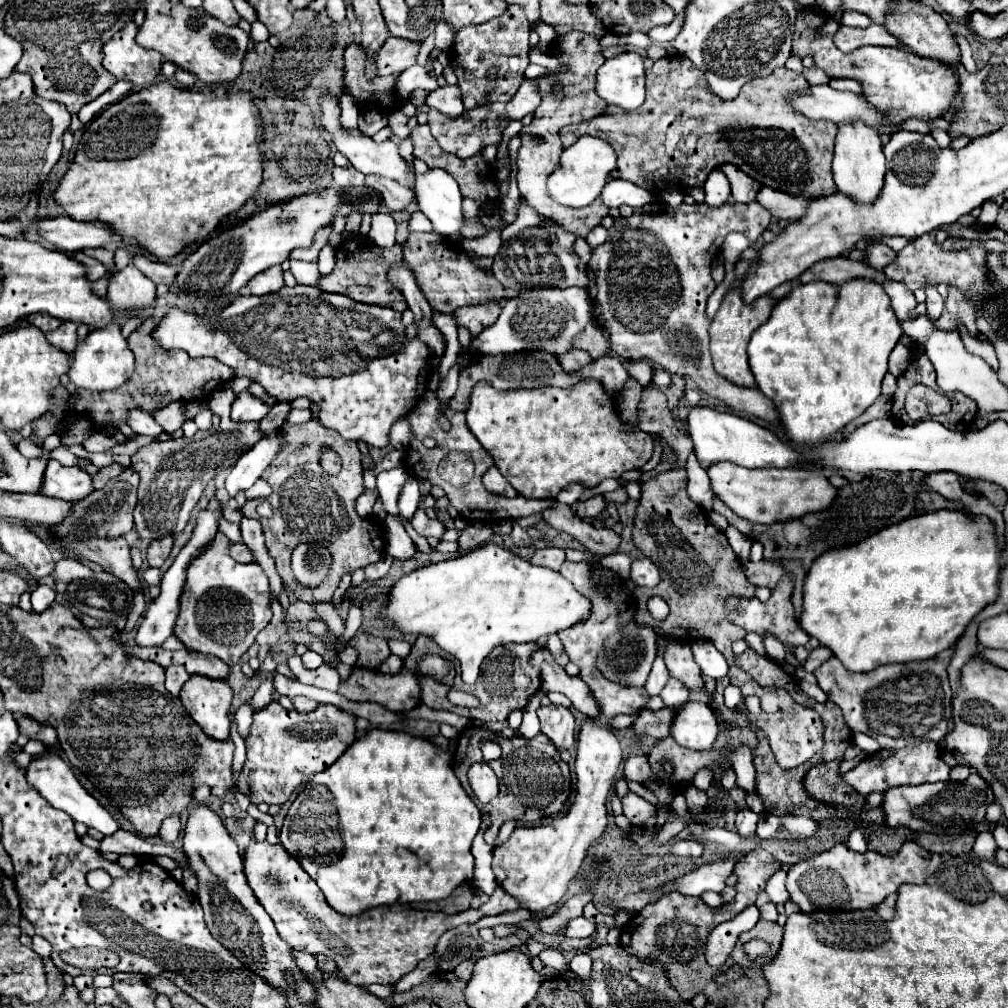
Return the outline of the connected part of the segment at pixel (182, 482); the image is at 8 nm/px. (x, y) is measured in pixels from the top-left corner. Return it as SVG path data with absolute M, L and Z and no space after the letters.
M229 383L209 395L207 405L213 407L213 413L221 417L219 427L197 431L191 439L179 437L163 443L149 443L131 455L131 467L141 475L139 503L135 507L135 531L141 539L163 539L183 531L193 507L197 505L207 483L219 473L219 467L233 467L241 455L245 455L259 439L263 439L257 421L231 421L229 415L235 397L237 395Z

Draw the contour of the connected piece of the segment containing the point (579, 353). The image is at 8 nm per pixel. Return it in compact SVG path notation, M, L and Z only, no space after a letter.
M575 347L567 349L567 351L561 353L557 359L559 359L559 363L561 363L561 367L563 367L565 371L579 371L579 367L585 367L587 363L593 361L587 351L575 349Z

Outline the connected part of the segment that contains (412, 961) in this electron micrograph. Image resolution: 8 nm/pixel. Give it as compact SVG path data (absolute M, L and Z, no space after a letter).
M253 839L245 849L243 867L247 883L251 891L255 891L253 895L273 919L281 939L297 951L311 955L323 953L331 957L347 981L363 987L371 983L397 983L403 975L413 971L419 961L433 953L439 937L445 931L463 923L477 923L485 915L515 910L512 909L514 898L498 887L478 909L470 908L455 915L445 915L441 911L421 911L403 903L395 903L369 909L357 917L343 917L331 911L317 883L281 843L271 845L269 841Z

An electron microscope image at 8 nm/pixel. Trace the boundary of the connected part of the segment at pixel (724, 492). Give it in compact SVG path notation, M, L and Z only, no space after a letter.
M713 463L709 467L709 477L713 493L725 501L725 505L731 507L739 517L767 525L829 509L839 491L821 471L803 469L747 469L735 463Z

